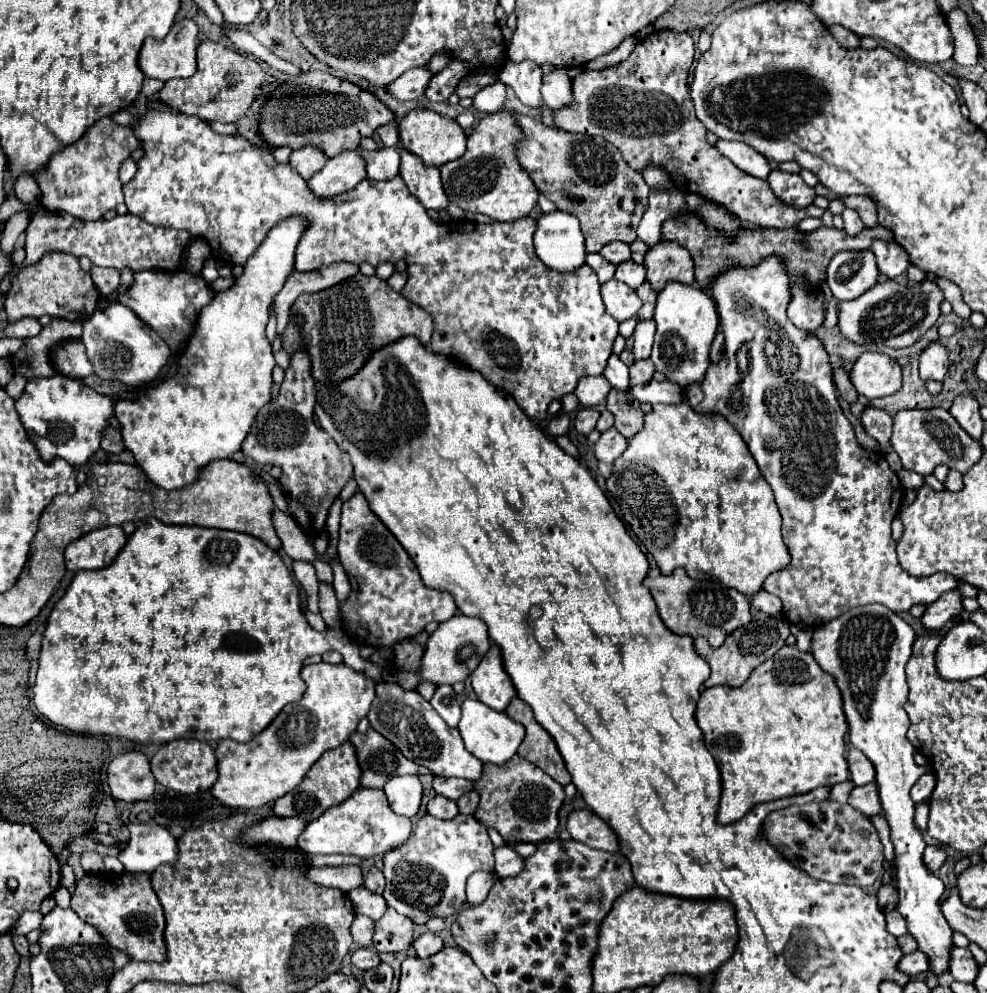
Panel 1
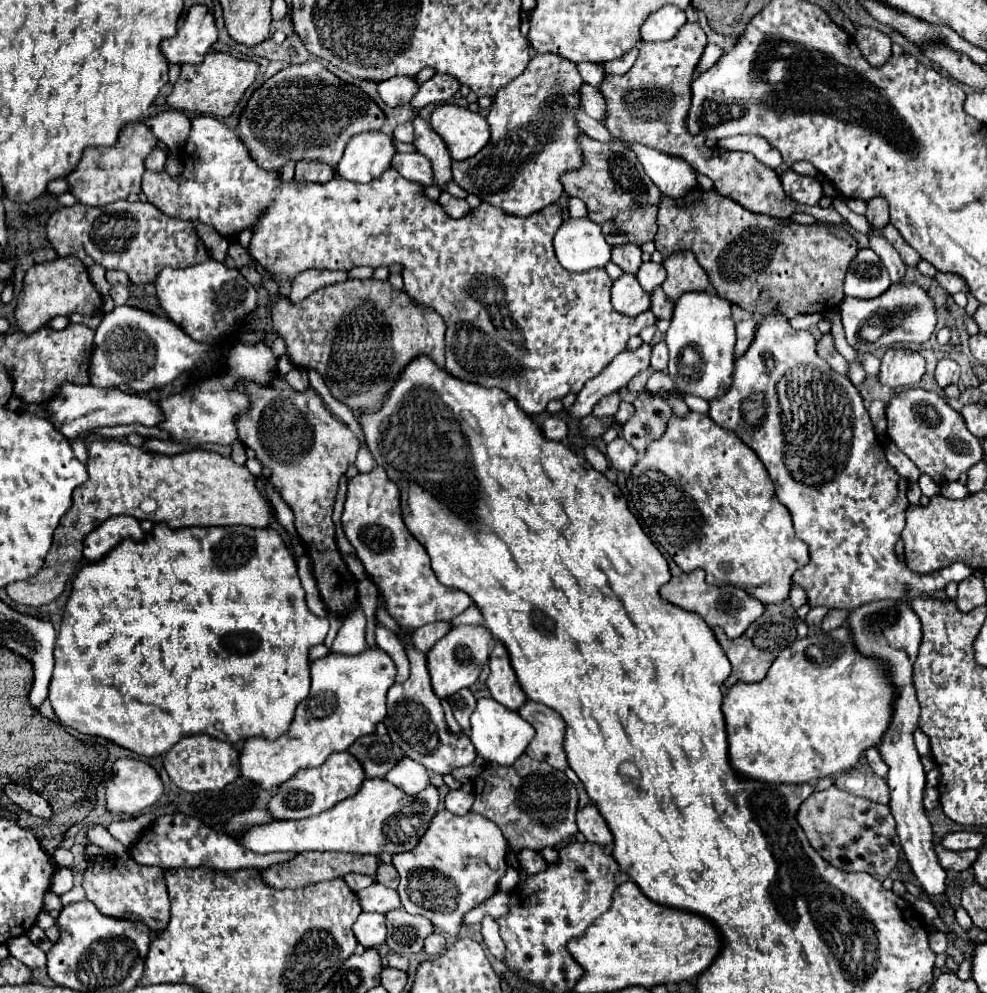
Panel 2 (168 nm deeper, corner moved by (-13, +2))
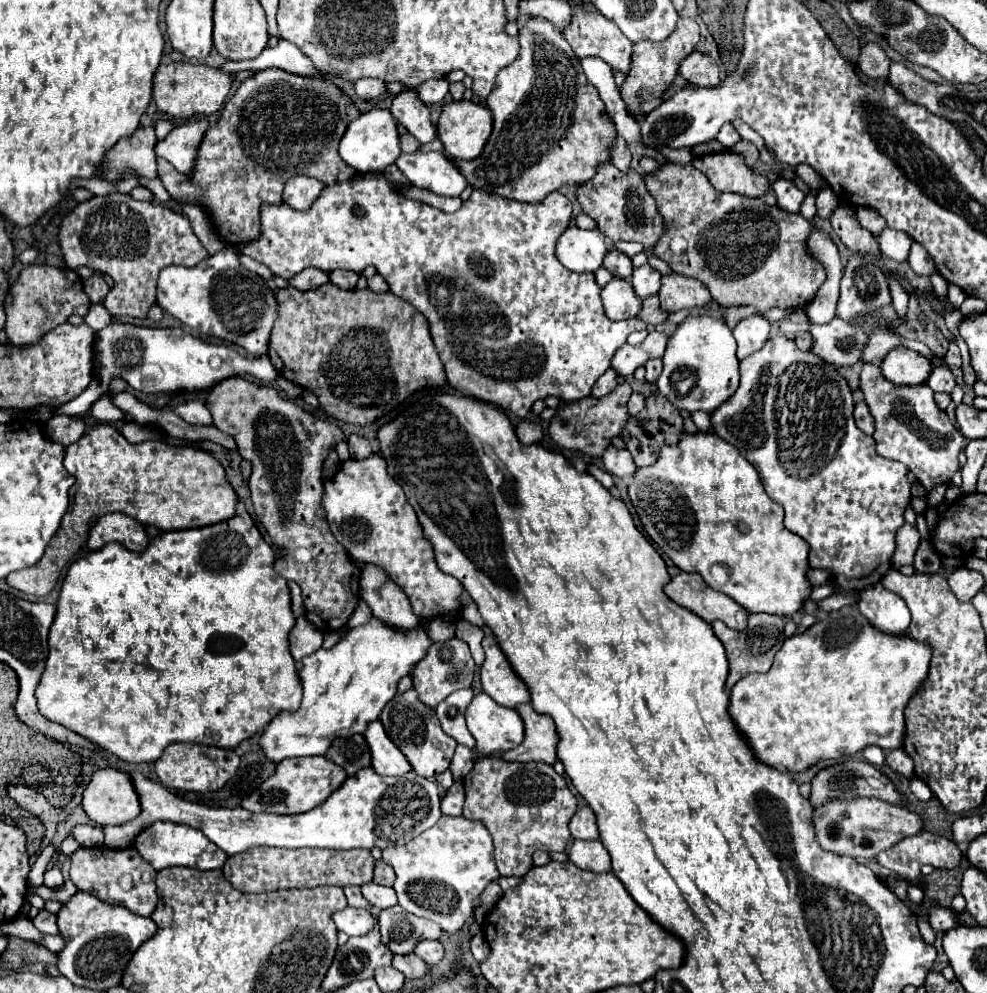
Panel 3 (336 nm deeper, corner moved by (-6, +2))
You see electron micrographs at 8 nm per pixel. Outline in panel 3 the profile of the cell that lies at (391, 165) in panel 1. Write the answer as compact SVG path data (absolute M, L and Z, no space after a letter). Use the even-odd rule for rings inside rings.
M399 154L395 164L415 186L431 190L433 194L459 196L467 188L465 178L457 174L457 168L443 154Z

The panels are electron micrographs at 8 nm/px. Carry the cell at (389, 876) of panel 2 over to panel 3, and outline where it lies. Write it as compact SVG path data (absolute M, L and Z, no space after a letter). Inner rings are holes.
M383 860L375 862L375 878L373 878L375 884L381 884L381 886L393 886L395 882L395 872L389 864L385 864Z

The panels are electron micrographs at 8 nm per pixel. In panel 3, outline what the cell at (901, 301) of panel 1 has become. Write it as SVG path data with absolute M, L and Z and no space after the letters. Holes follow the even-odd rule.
M889 304L889 306L883 306L883 308L875 310L873 314L871 314L871 312L865 314L857 326L853 326L853 324L841 320L841 318L835 318L835 320L831 320L831 322L825 324L825 326L811 324L811 334L813 334L813 338L815 338L813 354L817 354L819 358L823 358L825 362L829 362L829 364L833 364L833 366L837 366L837 368L849 368L849 366L857 364L857 362L861 362L861 350L865 350L865 344L869 342L869 336L873 334L875 328L887 328L887 326L889 326L891 330L897 330L897 328L903 326L905 322L907 322L907 320L901 318L901 316L893 310L893 306Z

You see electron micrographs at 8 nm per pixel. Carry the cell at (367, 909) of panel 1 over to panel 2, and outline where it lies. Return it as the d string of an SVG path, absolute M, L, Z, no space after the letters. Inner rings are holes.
M374 882L372 886L364 888L358 892L358 900L360 900L360 906L364 912L380 912L380 914L386 914L390 910L396 910L400 908L400 898L398 898L398 892L392 890L392 888L386 888L386 886L380 886L378 882Z

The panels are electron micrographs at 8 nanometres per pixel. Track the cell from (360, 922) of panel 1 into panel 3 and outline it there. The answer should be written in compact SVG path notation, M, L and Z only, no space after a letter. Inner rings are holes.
M351 906L333 914L333 920L337 924L337 930L345 932L347 936L363 936L377 926L377 920L373 920L373 914L369 910L351 908Z

